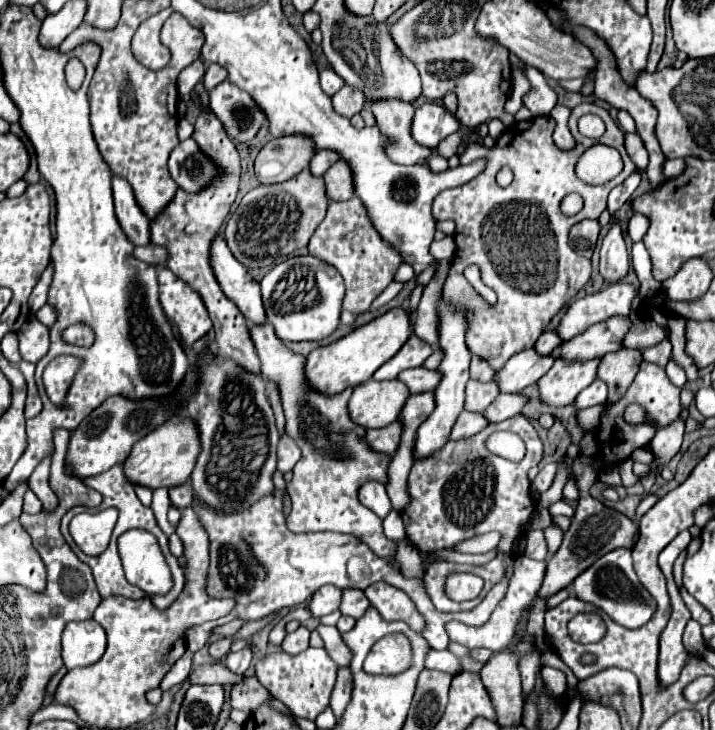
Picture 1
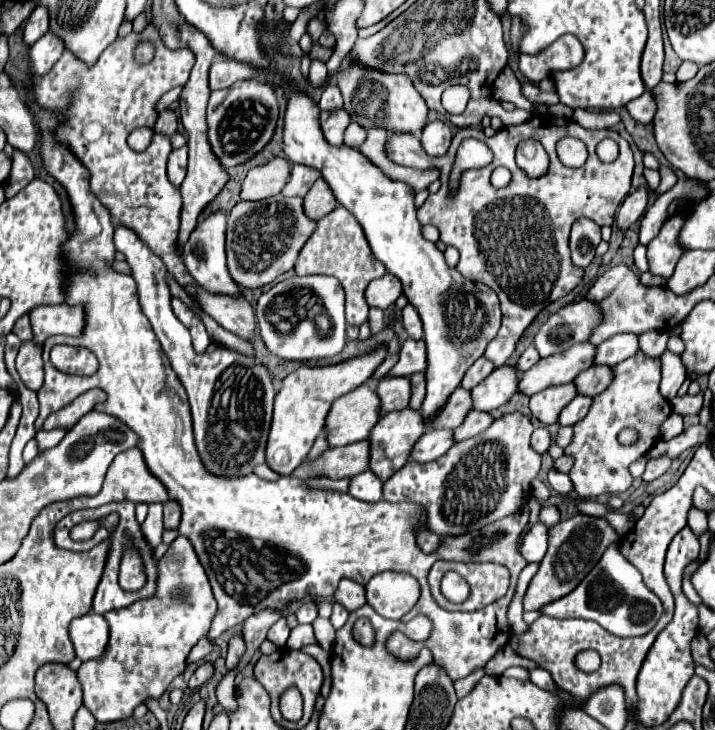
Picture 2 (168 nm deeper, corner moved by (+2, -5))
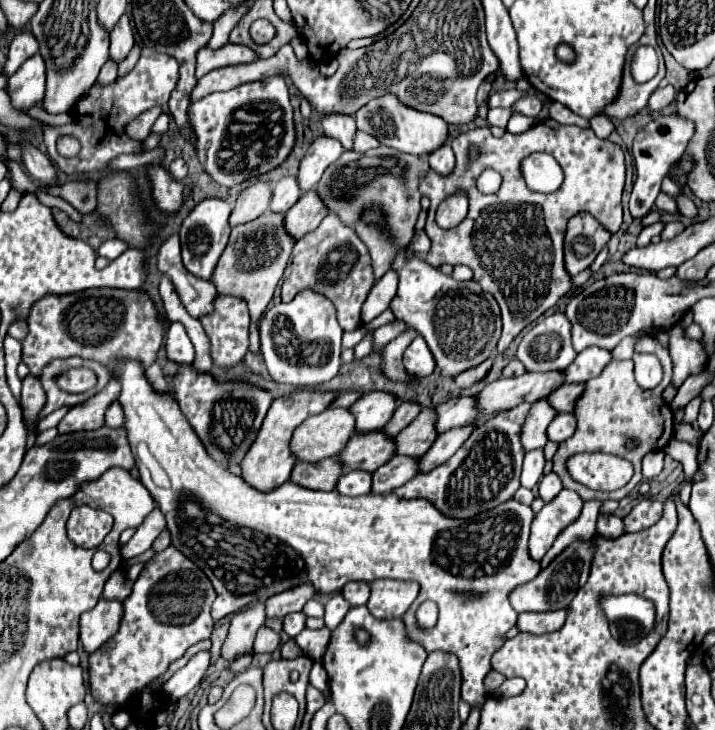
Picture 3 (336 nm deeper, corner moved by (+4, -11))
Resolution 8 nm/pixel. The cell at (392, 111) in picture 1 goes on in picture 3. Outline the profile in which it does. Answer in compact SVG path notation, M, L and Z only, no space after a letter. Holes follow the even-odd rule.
M553 119L541 121L521 135L507 131L503 137L493 137L489 127L469 129L451 141L451 149L457 155L455 171L447 177L429 171L419 185L421 193L431 199L425 224L431 247L425 261L437 268L449 263L473 269L475 281L485 291L493 293L501 307L503 333L497 351L503 353L523 327L535 321L539 313L545 313L571 289L571 277L563 265L563 235L567 221L579 211L587 211L593 213L611 233L619 229L623 221L621 193L625 183L623 151L619 145L595 137L591 129L559 125ZM471 147L479 149L475 159L469 157ZM537 151L553 155L565 171L565 181L555 193L535 193L525 185L521 159ZM483 169L495 169L503 177L503 185L493 195L479 193L475 185ZM446 191L465 191L469 197L469 213L453 229L441 229L435 223L435 211L449 196ZM515 299L529 301L515 303Z

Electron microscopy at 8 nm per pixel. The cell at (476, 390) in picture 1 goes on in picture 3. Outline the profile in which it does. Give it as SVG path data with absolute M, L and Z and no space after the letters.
M423 409L415 421L405 427L393 441L395 441L395 455L407 455L419 459L427 453L437 437L435 431L435 409Z

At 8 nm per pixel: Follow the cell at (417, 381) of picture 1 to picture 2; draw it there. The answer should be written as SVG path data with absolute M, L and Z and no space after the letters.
M385 377L377 385L381 397L381 411L401 411L411 401L411 381L409 377Z

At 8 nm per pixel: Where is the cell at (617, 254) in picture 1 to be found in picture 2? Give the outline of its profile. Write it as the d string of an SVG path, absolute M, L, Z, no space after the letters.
M641 187L633 193L627 195L627 199L623 201L623 205L619 207L617 211L617 217L615 217L615 227L617 231L625 233L647 209L647 189Z

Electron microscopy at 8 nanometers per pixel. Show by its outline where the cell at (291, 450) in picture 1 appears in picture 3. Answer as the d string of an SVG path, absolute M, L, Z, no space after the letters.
M295 391L291 395L275 399L261 425L261 431L257 433L257 439L253 441L253 447L249 447L249 451L245 453L245 459L241 463L241 477L249 485L253 485L253 489L263 493L277 489L281 483L289 481L291 469L295 465L295 457L289 451L289 441L295 427L301 425L307 417L325 411L333 399L335 393L319 393L319 391Z

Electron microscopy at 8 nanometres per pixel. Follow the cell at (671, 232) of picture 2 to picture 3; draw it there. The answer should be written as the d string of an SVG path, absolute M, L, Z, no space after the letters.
M681 221L665 223L665 227L663 227L663 231L661 231L661 239L673 239L673 237L677 237L683 229L685 229L685 225L683 225Z

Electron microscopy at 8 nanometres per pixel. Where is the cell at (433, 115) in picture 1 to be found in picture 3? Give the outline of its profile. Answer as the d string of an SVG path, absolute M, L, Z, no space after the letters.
M443 145L443 147L439 147L437 151L433 151L433 153L429 155L429 165L431 165L431 169L433 169L435 173L439 173L439 175L449 175L449 173L455 169L455 155L453 155L451 147L449 147L449 145Z

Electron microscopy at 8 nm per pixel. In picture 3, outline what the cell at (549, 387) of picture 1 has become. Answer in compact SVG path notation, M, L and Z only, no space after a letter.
M539 399L533 403L527 419L525 419L525 425L521 429L521 445L523 445L523 451L533 451L533 449L543 449L545 443L547 443L547 427L549 423L553 421L555 417L555 409L547 403L547 399Z

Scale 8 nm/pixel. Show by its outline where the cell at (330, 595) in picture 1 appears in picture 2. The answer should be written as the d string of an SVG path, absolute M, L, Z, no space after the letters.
M307 599L297 611L297 621L299 623L313 623L315 617L317 617L317 603L313 599Z

